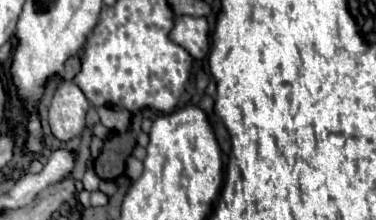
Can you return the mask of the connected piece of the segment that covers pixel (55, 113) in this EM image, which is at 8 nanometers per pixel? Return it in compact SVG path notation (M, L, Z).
M62 82L52 98L52 104L48 108L48 122L52 134L68 142L82 134L84 130L84 116L88 112L90 104L82 90L74 82Z

